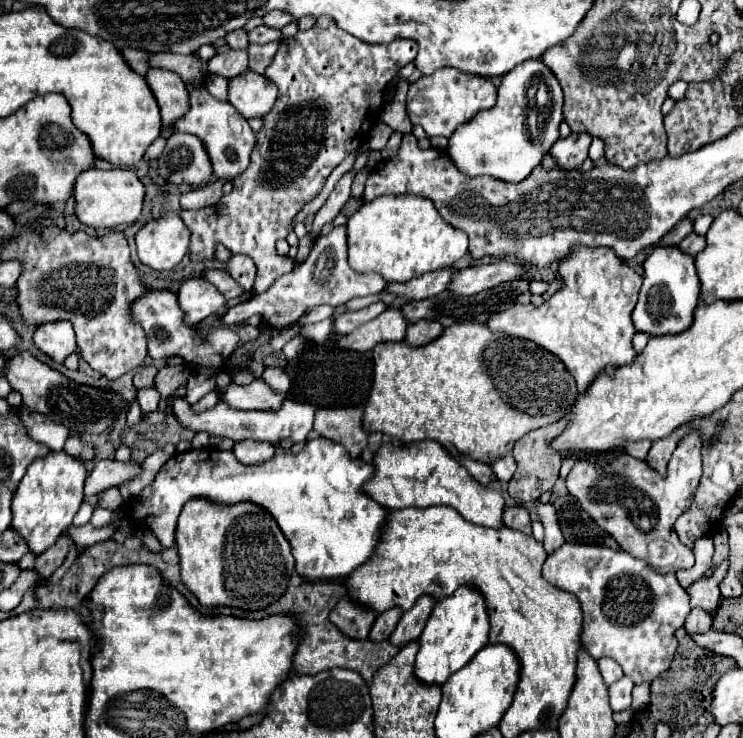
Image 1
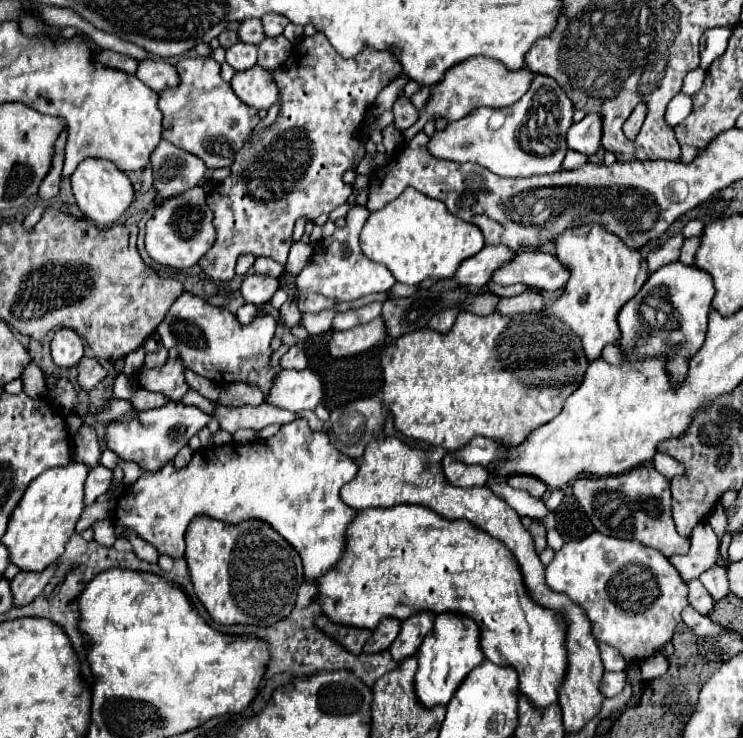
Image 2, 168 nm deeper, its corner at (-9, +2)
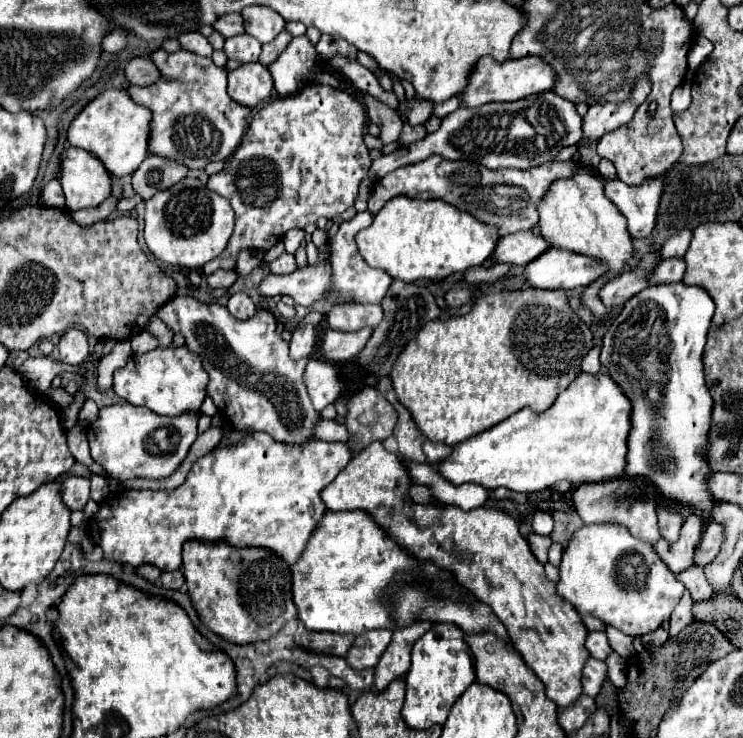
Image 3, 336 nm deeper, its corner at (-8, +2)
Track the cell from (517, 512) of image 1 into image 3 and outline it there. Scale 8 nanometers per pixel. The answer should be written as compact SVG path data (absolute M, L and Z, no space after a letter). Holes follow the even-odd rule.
M524 533L524 537L526 537L526 541L530 543L530 549L532 549L532 553L534 553L534 557L542 563L542 565L546 565L546 561L548 561L548 547L552 545L552 539L550 537L542 537L542 535L536 535L536 533Z

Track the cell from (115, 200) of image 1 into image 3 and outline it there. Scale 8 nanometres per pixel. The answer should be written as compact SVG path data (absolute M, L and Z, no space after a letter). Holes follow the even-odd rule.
M66 147L60 153L60 185L66 197L66 209L78 211L88 207L98 207L104 199L110 197L110 175L98 159L78 147Z

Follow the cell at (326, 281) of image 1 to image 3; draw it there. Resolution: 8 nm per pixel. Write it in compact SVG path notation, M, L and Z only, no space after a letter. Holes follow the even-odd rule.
M368 211L356 213L356 217L344 221L338 227L338 233L330 239L330 263L334 277L334 293L330 299L334 303L380 303L392 283L392 277L386 271L370 267L368 263L364 263L362 255L358 253L358 245L354 237L360 229L366 229L370 223L372 223L372 215Z

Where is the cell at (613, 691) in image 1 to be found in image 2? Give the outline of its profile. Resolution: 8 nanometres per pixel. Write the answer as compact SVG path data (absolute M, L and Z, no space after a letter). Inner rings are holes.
M605 673L601 681L601 691L605 697L615 697L625 689L625 673Z

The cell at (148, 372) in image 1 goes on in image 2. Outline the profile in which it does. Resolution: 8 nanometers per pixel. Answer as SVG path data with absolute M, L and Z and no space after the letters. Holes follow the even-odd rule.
M161 347L159 351L149 353L149 355L145 357L145 367L147 367L147 369L157 369L157 367L163 367L165 363L167 363L167 349L165 349L165 347Z

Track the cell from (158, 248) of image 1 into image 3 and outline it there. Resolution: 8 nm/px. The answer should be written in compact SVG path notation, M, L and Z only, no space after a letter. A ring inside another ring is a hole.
M192 175L146 201L144 239L160 261L188 269L202 269L208 261L218 257L222 249L226 249L232 231L234 209L230 203L224 197L218 197L218 193L206 189L206 185Z

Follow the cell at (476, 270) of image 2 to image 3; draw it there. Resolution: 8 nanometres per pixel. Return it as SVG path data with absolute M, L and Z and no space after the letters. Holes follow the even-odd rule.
M522 231L522 233L506 235L498 243L492 257L498 263L512 263L514 267L520 267L520 265L528 265L530 261L546 253L550 247L552 245L538 231Z

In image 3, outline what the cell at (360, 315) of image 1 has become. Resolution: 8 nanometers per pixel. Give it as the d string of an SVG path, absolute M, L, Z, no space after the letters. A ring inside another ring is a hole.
M334 305L328 313L328 325L336 331L358 331L362 327L376 327L382 321L382 307L380 305Z

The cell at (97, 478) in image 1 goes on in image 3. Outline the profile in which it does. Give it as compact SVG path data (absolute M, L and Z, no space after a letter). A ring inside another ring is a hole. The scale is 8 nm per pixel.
M66 477L60 485L62 503L70 511L82 511L86 501L90 499L90 479L86 477Z

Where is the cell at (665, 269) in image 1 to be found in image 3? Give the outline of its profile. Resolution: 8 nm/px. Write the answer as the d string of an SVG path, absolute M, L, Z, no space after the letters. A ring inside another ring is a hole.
M684 283L652 285L634 295L624 305L624 309L610 321L600 353L600 363L608 367L608 375L612 377L612 381L616 381L616 385L622 389L622 393L626 393L626 397L632 403L624 473L628 477L642 477L644 481L650 481L650 485L654 485L656 493L664 501L690 509L690 513L700 517L704 523L712 519L712 511L718 505L718 501L714 499L706 485L708 477L712 475L706 457L706 447L712 425L714 401L710 391L706 389L702 369L702 353L712 315L714 301L702 287L688 287ZM680 423L698 423L698 451L694 435Z

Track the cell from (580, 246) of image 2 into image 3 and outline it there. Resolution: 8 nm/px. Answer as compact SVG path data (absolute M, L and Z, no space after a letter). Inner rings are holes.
M582 159L576 161L578 161L578 169L574 171L574 177L554 181L550 189L544 193L542 201L538 203L538 229L554 247L570 249L574 253L584 253L608 265L608 273L602 275L592 285L584 287L582 291L582 305L588 307L596 319L604 319L608 309L598 299L598 291L606 281L620 275L622 267L632 257L632 241L630 241L630 233L626 231L626 221L622 213L604 195L604 185L602 181L598 181L594 167L590 167Z

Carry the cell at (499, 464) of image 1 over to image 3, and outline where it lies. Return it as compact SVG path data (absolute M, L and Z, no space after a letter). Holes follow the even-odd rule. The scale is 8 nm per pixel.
M424 441L422 449L424 449L424 453L426 453L426 457L428 457L430 463L434 463L434 461L444 461L444 459L450 457L450 453L452 453L452 447L442 445L442 443L434 443L434 441Z

